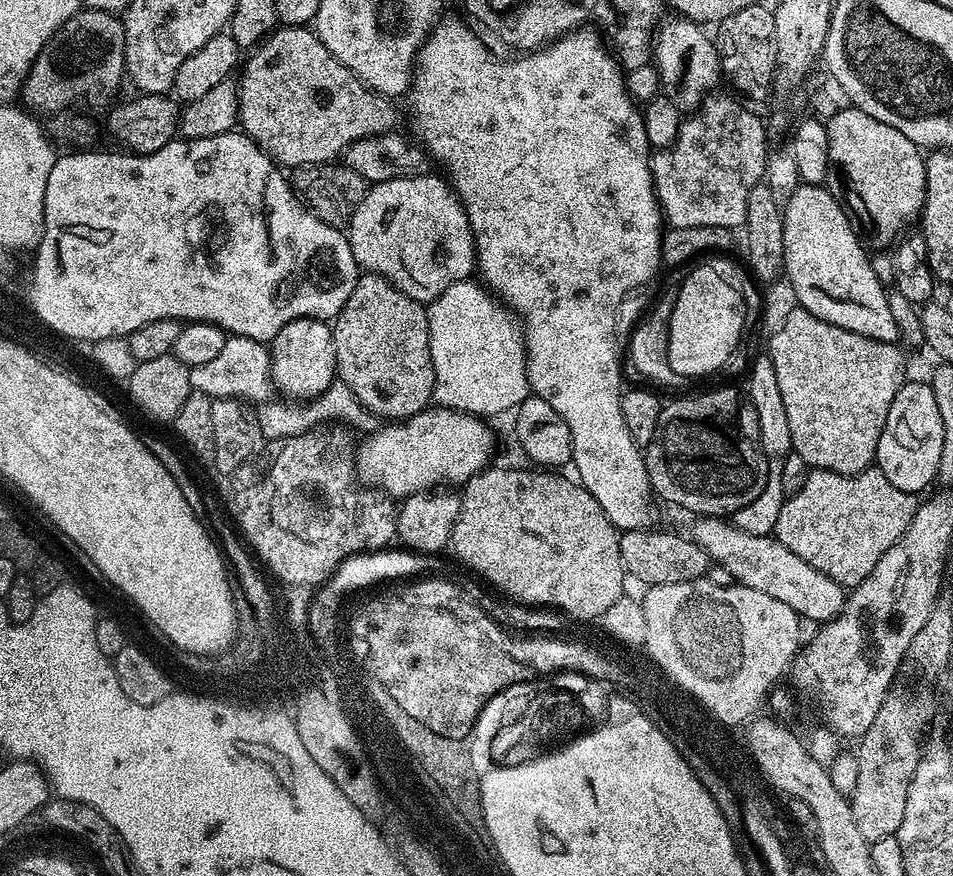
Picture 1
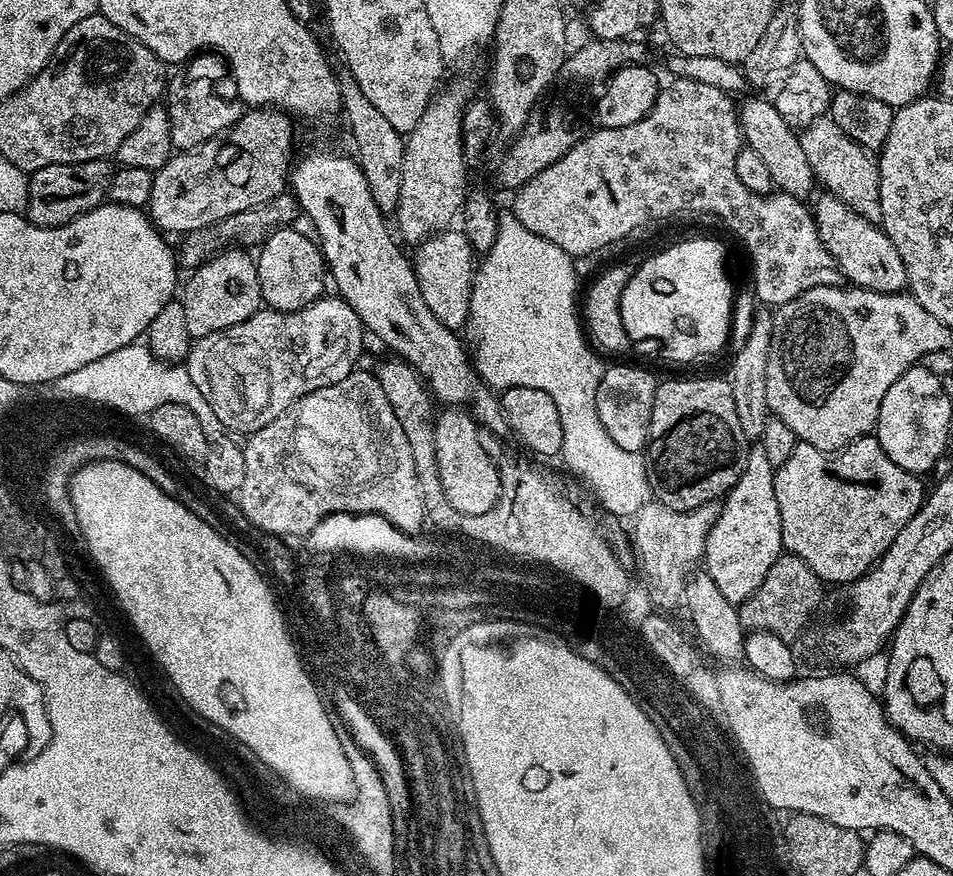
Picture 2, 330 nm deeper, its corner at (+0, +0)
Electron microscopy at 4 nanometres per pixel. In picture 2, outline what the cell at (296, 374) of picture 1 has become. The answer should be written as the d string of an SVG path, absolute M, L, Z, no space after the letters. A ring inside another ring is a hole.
M289 226L280 228L274 234L270 234L263 244L259 245L258 253L255 257L256 273L260 283L260 299L269 309L280 312L300 311L304 307L310 306L314 301L325 295L324 277L326 275L326 265L324 253L320 250L320 245L311 235L303 236L299 232L299 227Z

